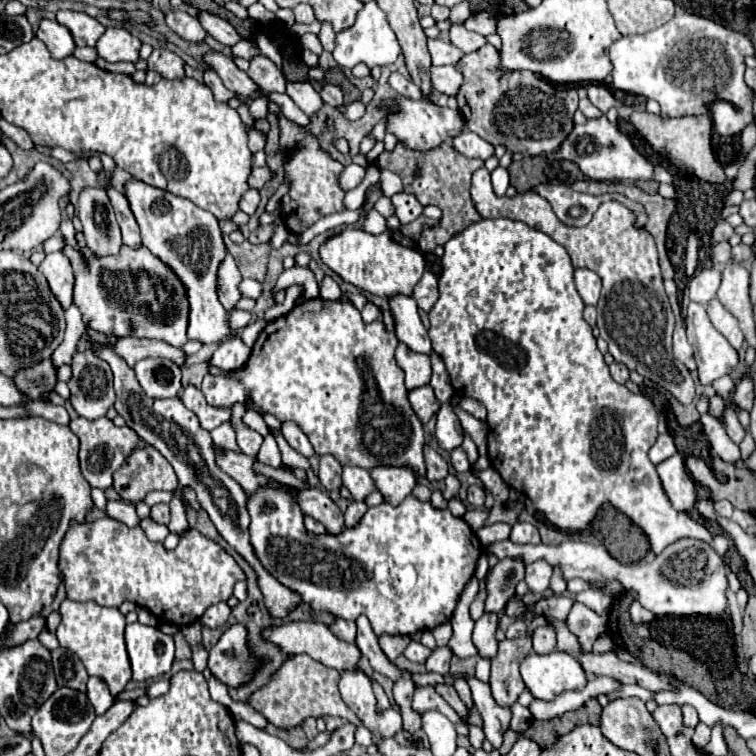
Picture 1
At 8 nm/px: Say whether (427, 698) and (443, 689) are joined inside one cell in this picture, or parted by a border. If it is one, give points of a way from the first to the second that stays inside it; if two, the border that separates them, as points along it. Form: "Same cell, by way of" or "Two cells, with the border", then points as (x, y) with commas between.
Two cells, with the border (434, 687), (434, 689), (445, 699), (445, 702), (449, 704), (449, 706), (463, 720)

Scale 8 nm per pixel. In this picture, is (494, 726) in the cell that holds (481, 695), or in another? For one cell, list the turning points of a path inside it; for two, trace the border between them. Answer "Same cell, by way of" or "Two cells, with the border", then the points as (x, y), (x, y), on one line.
Same cell, by way of (489, 711)

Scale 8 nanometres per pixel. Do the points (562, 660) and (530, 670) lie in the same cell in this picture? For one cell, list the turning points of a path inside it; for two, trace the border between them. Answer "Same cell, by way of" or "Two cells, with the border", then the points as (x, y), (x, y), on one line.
Same cell, by way of (546, 663)

